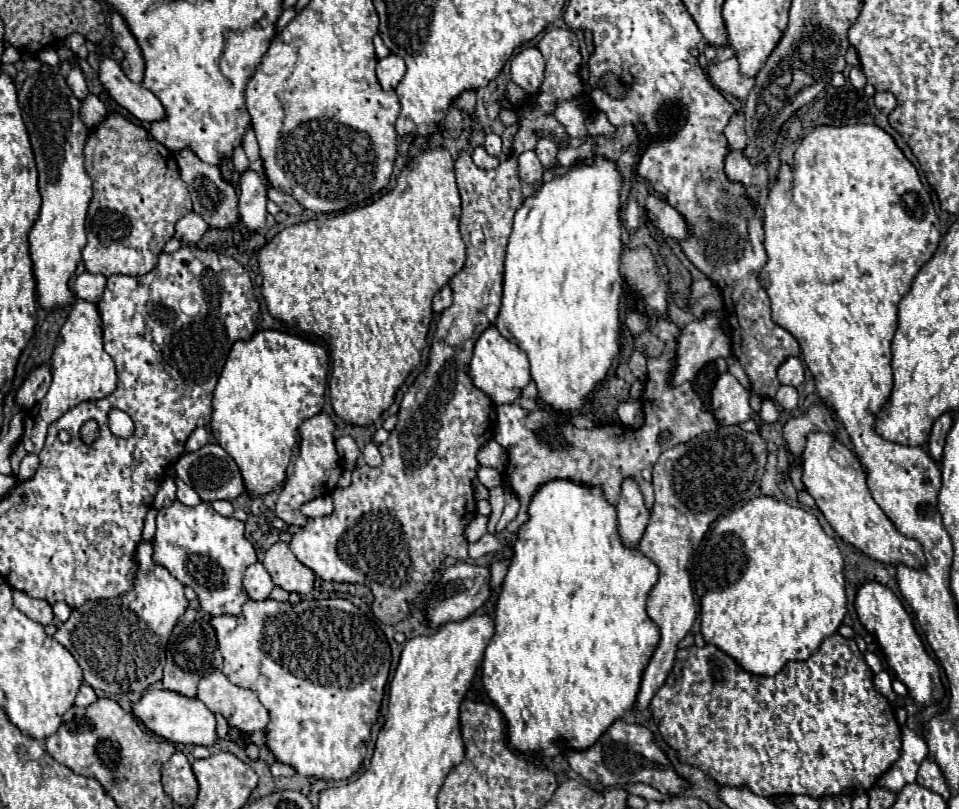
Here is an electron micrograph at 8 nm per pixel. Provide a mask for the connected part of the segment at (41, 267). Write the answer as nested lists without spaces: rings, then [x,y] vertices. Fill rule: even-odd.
[[[41,69],[23,81],[19,105],[33,145],[39,171],[39,193],[43,197],[41,213],[29,233],[33,275],[41,307],[53,309],[57,305],[73,303],[73,293],[67,283],[81,261],[81,249],[85,247],[85,215],[93,195],[91,177],[83,165],[87,127],[79,117],[81,101],[69,89],[67,79],[51,69]]]

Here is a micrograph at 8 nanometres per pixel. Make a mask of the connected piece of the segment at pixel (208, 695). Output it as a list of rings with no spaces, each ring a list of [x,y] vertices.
[[[219,669],[199,681],[197,697],[213,713],[221,713],[231,725],[245,733],[265,729],[269,721],[269,711],[261,705],[257,693],[233,685]]]

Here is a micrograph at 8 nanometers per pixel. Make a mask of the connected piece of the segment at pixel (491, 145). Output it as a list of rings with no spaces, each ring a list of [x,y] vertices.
[[[489,133],[485,139],[485,151],[493,157],[497,157],[501,153],[501,137],[495,133]]]

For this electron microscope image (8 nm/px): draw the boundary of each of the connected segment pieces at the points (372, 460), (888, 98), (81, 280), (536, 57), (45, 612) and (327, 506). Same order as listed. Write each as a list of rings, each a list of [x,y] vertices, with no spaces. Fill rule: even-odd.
[[[373,443],[365,445],[365,449],[363,449],[363,457],[365,457],[367,465],[371,465],[371,467],[379,467],[379,465],[381,465],[381,455],[379,455],[379,449],[377,449]]]
[[[875,93],[875,107],[883,113],[883,115],[889,115],[893,109],[895,109],[895,105],[897,105],[897,101],[895,101],[895,95],[891,95],[891,93]]]
[[[81,273],[77,275],[75,283],[73,283],[73,293],[83,299],[83,301],[91,301],[97,303],[103,297],[105,291],[105,277],[103,275],[93,275],[93,273]]]
[[[537,47],[523,49],[513,61],[511,61],[511,79],[527,93],[535,95],[539,93],[539,87],[543,83],[543,55]]]
[[[13,591],[13,599],[15,599],[15,607],[25,613],[29,619],[37,621],[37,623],[43,623],[43,625],[49,625],[53,623],[53,611],[51,611],[51,605],[43,599],[33,599],[29,597],[27,593],[23,591]]]
[[[325,495],[325,497],[315,497],[315,499],[311,499],[309,503],[303,503],[301,511],[303,511],[305,517],[321,517],[321,515],[329,515],[329,513],[333,511],[331,497],[329,497],[329,495]]]

